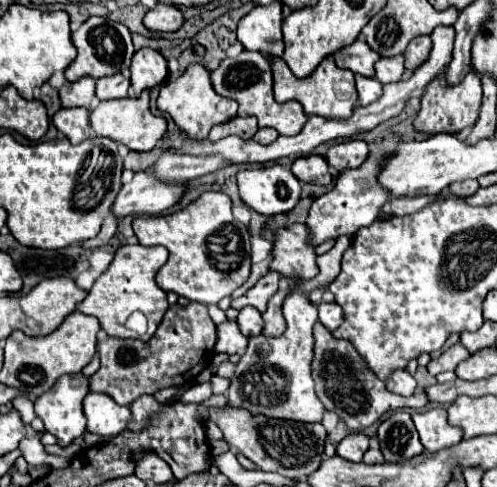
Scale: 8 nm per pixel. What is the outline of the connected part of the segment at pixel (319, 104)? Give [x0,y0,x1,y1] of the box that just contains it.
[272,57,356,119]

